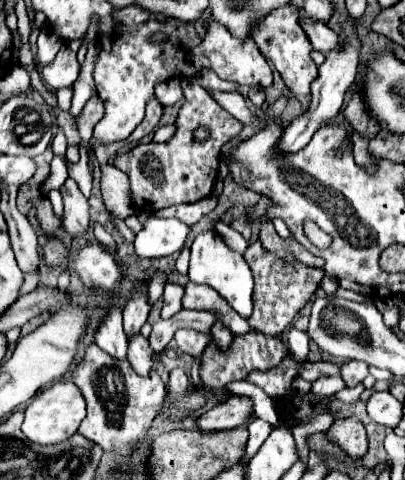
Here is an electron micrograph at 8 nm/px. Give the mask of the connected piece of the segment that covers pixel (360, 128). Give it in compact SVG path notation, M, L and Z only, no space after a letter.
M357 92L353 94L351 102L345 108L345 118L351 126L351 132L365 136L367 140L373 140L373 136L377 136L377 132L381 130L379 124L375 120L369 118L369 114L365 112L365 106L361 102L361 98L357 96Z

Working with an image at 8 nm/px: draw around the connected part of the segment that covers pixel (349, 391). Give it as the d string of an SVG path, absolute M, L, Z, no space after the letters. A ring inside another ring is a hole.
M359 384L354 388L346 388L345 390L336 393L334 396L344 401L357 402L360 400L360 396L363 391L363 384Z

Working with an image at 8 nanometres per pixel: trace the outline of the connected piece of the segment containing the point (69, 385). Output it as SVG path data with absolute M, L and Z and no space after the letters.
M61 380L31 400L31 404L25 408L25 420L21 430L31 442L37 442L43 446L59 444L77 432L83 418L85 418L83 394L71 380Z

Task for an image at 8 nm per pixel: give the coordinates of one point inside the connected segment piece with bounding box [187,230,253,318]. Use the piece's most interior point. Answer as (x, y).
(213, 263)

